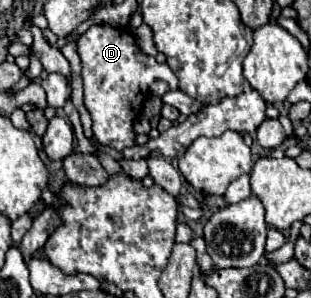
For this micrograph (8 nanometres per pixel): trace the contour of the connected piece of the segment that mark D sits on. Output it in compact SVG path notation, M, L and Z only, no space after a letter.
M90 27L82 37L78 55L82 61L84 105L92 117L92 133L100 145L114 147L116 151L134 145L134 119L140 115L142 103L148 97L148 87L154 80L168 83L171 90L178 89L178 78L167 63L158 63L154 57L144 55L134 37L126 29Z

